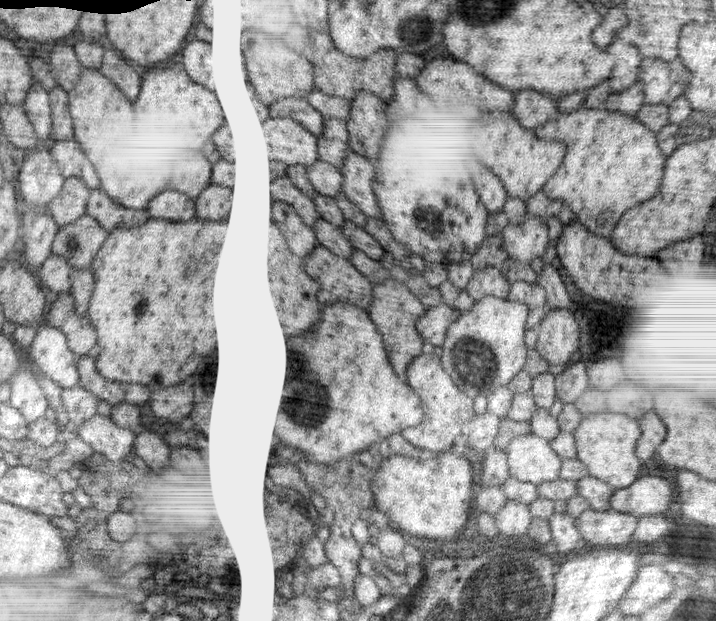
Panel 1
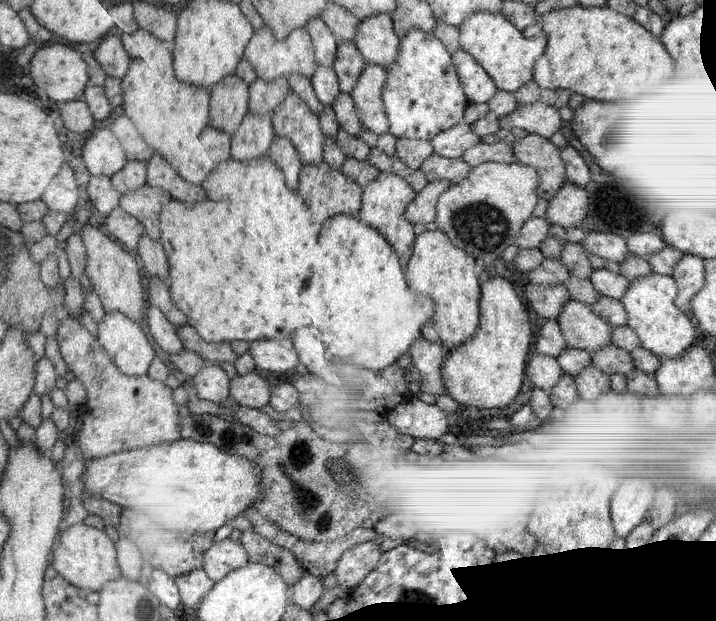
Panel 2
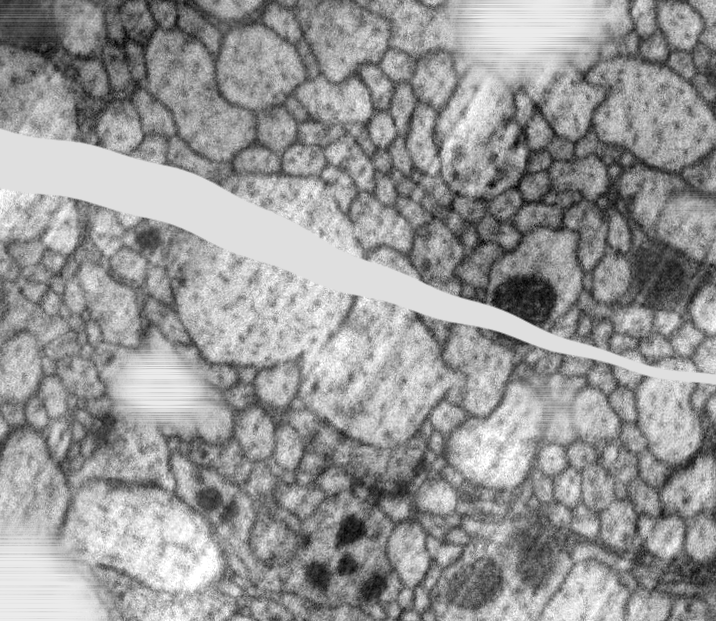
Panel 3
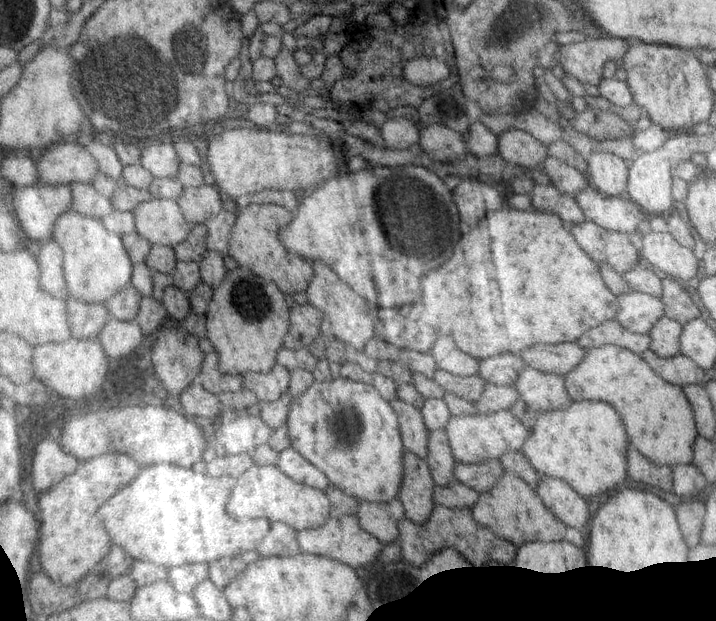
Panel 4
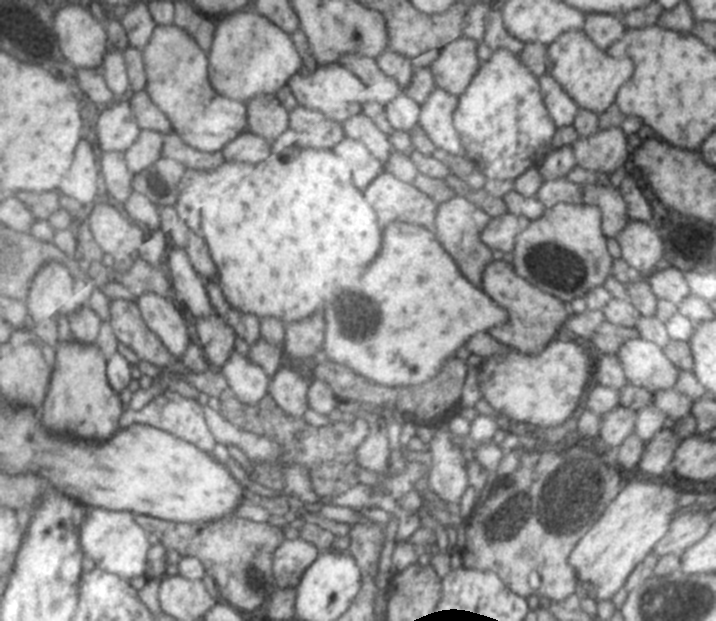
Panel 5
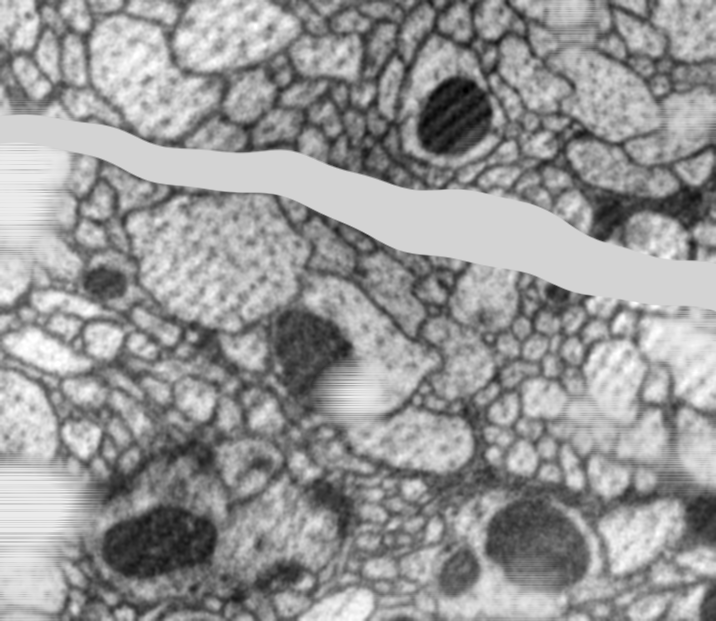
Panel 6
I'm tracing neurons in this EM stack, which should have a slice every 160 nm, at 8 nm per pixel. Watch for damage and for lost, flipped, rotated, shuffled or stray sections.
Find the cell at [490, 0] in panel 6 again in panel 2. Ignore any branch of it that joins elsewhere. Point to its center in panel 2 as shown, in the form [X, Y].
[452, 0]

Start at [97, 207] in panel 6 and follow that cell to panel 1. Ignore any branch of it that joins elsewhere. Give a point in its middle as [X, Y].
[82, 241]

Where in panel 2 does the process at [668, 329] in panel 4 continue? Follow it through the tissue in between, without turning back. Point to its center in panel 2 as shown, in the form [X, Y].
[135, 175]

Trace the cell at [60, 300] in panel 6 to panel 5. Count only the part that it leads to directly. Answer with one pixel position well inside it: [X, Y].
[188, 285]

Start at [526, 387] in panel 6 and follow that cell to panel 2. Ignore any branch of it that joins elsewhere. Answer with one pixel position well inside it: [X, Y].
[583, 329]

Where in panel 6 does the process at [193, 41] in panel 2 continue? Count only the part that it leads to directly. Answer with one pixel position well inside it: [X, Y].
[230, 30]

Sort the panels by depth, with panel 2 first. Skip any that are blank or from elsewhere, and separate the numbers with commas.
2, 3, 5, 1, 4, 6

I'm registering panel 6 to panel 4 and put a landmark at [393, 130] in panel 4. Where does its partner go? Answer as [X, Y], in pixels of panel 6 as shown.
[316, 454]

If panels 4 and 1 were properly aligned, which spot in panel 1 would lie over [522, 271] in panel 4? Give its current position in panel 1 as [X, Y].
[149, 308]

